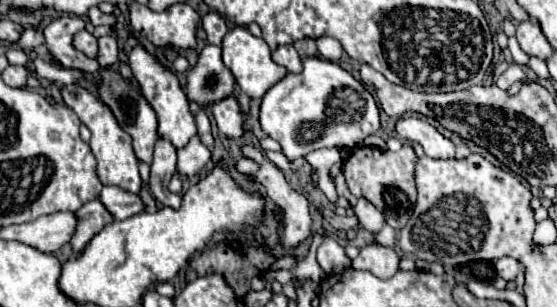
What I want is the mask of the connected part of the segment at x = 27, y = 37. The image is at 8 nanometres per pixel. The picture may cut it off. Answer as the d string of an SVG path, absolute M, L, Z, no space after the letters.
M25 28L23 34L21 34L21 38L19 38L19 46L23 50L31 50L35 46L41 46L43 42L45 42L43 32L41 30L35 30L35 28Z

